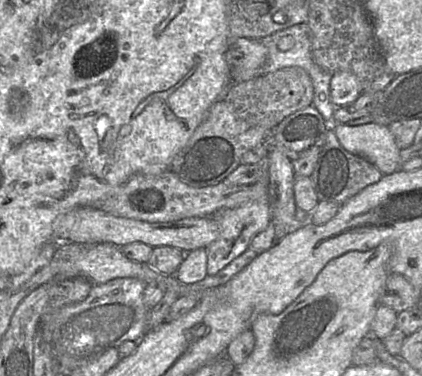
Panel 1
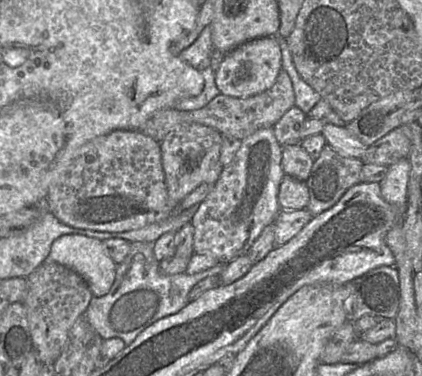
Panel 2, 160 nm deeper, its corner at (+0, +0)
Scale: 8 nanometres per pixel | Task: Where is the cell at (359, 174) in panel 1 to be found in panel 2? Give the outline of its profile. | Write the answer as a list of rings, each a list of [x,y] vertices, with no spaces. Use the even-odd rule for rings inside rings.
[[[326,144],[320,156],[314,160],[306,181],[309,191],[309,203],[306,209],[315,217],[332,208],[349,188],[361,182],[363,166],[361,160],[342,156]]]

